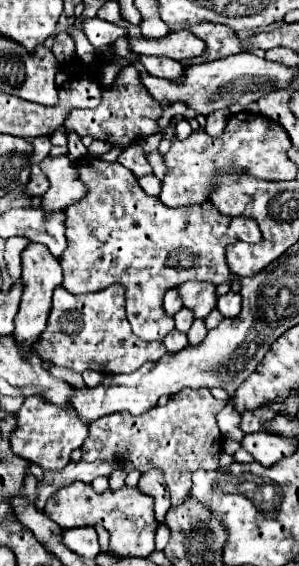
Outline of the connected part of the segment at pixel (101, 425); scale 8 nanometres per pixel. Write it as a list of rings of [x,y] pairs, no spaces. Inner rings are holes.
[[[183,389],[169,397],[167,405],[153,407],[145,415],[131,417],[131,413],[111,413],[89,423],[89,435],[81,445],[85,455],[81,461],[71,461],[61,473],[45,471],[43,479],[37,481],[37,497],[31,501],[37,511],[41,511],[47,499],[61,487],[73,481],[91,483],[99,475],[111,475],[115,463],[121,467],[139,469],[141,473],[159,467],[165,473],[167,487],[171,491],[171,507],[181,505],[191,489],[191,473],[197,469],[217,469],[219,467],[219,447],[221,433],[217,427],[217,413],[227,405],[227,401],[217,401],[209,389]]]

